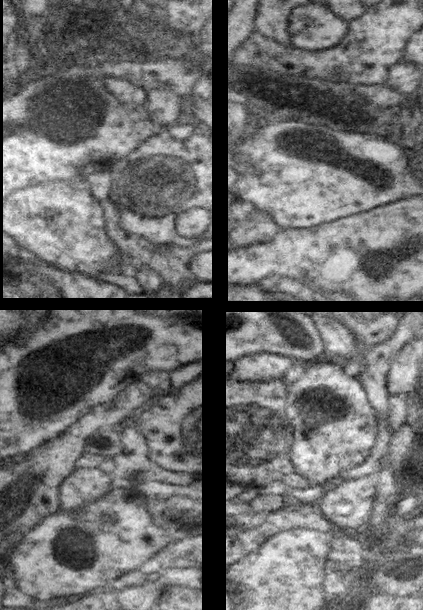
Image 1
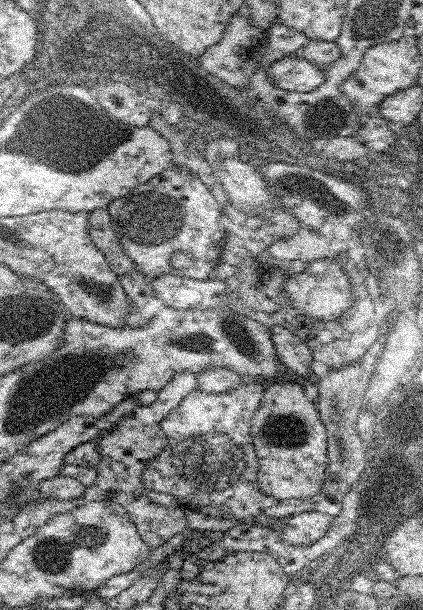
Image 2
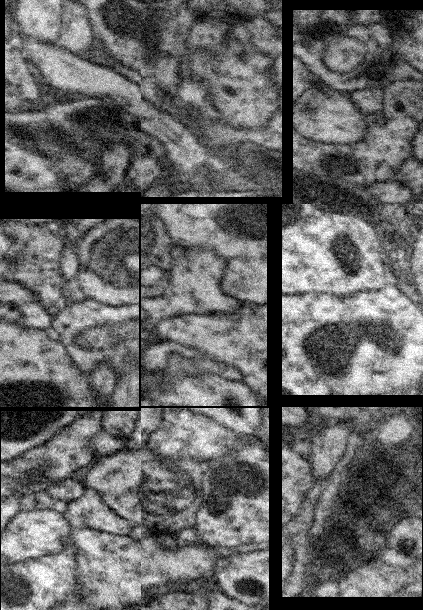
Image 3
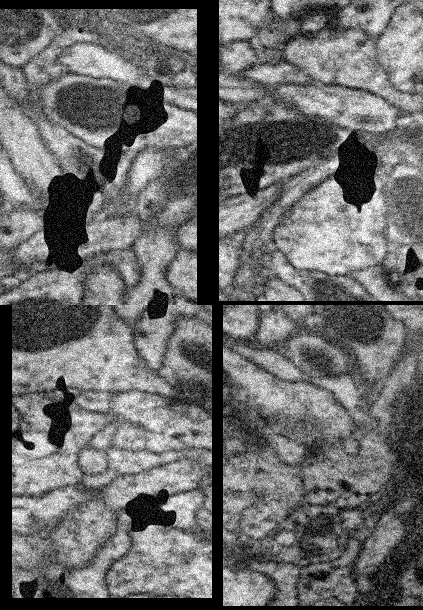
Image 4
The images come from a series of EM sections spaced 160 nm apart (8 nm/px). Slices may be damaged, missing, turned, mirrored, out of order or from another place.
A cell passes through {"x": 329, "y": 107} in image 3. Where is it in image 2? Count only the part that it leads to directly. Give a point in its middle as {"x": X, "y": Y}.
{"x": 294, "y": 74}

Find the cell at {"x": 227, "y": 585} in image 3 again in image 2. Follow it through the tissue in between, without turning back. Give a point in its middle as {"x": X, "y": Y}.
{"x": 303, "y": 529}

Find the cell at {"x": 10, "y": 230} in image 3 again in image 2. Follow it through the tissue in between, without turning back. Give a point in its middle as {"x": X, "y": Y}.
{"x": 55, "y": 247}

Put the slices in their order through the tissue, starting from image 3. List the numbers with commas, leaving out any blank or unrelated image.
3, 1, 2, 4

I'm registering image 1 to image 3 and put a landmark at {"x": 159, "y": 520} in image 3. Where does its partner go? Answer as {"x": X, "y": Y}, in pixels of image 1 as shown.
{"x": 250, "y": 467}

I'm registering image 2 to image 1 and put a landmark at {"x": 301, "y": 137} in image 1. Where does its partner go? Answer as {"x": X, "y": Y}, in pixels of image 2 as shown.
{"x": 284, "y": 179}

